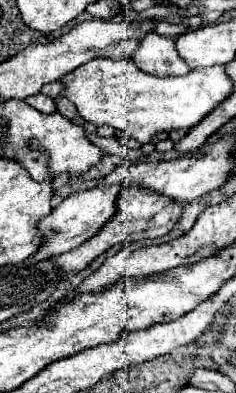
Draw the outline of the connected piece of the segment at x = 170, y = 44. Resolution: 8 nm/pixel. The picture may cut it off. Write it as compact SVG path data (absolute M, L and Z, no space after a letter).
M156 32L148 34L136 50L136 66L146 74L156 76L184 76L190 72L188 64L178 56L174 40Z

